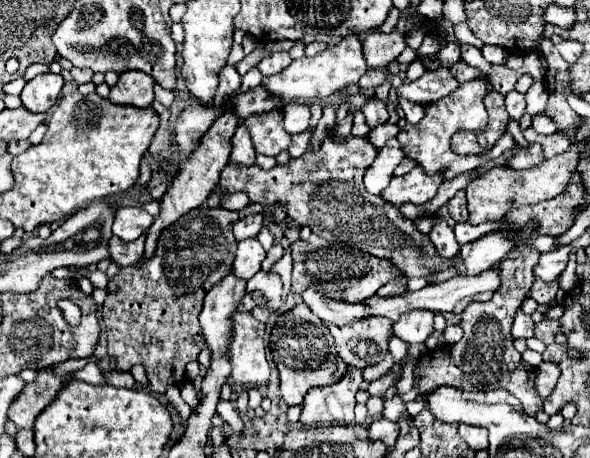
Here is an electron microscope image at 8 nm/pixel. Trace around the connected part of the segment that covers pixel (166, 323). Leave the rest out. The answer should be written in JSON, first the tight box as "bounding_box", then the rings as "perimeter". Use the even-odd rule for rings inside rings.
{"bounding_box":[103,206,237,394],"perimeter":[[[199,206],[197,210],[183,214],[181,220],[173,222],[173,226],[167,226],[161,232],[151,258],[145,258],[137,266],[121,268],[121,272],[113,280],[109,280],[107,298],[103,302],[103,322],[107,328],[107,348],[109,354],[117,358],[117,370],[131,370],[133,364],[141,364],[147,372],[151,390],[157,394],[163,394],[171,384],[183,382],[185,366],[189,362],[195,362],[203,348],[203,334],[197,320],[203,296],[213,284],[229,274],[233,266],[233,254],[237,250],[233,224],[237,220],[237,212]]]}

